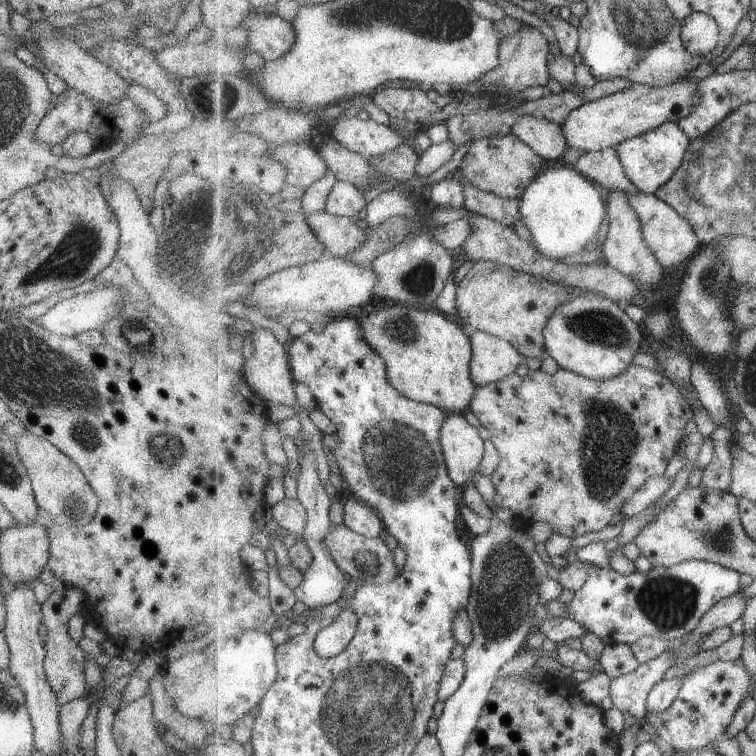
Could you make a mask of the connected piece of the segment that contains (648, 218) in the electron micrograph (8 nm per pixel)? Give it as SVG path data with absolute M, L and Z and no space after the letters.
M640 192L639 195L629 196L631 206L642 219L645 243L663 267L677 266L681 269L680 264L689 259L693 260L699 254L702 245L699 243L693 226L672 205L660 200L656 194Z

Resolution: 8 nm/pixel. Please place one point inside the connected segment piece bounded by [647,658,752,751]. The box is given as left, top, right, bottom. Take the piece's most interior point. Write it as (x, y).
(709, 698)

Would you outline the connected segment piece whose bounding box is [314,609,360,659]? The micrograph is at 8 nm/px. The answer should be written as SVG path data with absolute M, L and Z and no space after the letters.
M346 609L335 622L322 629L315 640L315 651L323 658L338 656L355 637L360 620L352 609Z

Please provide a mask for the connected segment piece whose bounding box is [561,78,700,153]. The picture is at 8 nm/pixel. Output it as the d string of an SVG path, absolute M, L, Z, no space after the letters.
M683 78L665 87L653 87L634 83L629 89L587 101L580 108L573 110L564 121L562 130L568 146L584 153L601 151L616 147L621 142L649 133L665 122L679 122L692 114L700 102L700 90L697 80Z

